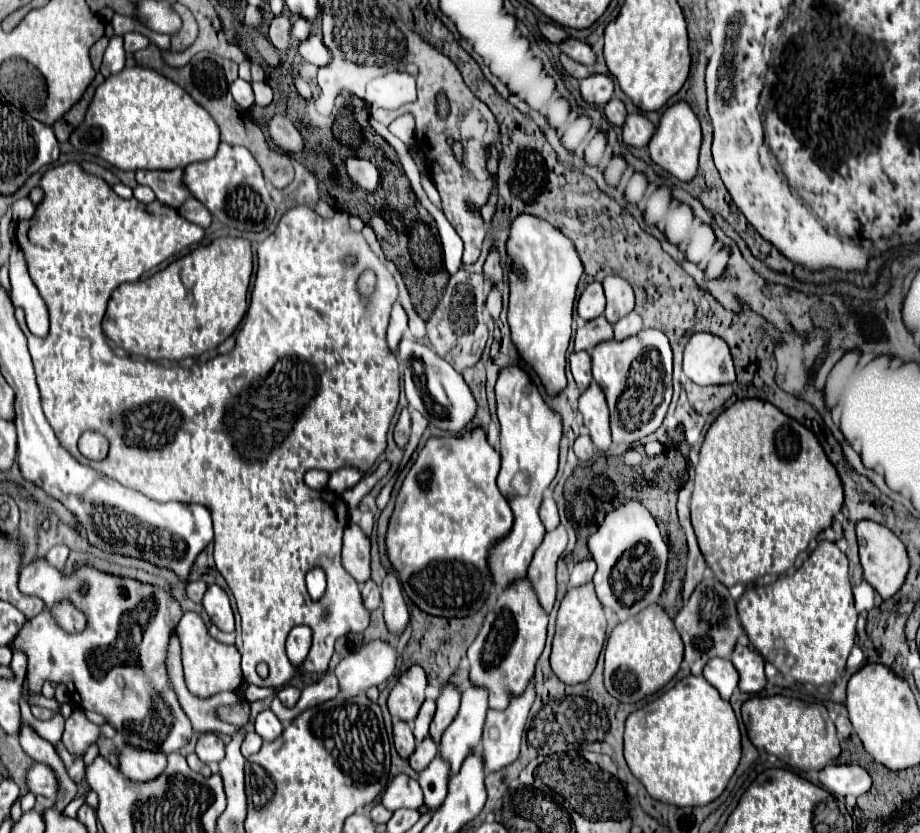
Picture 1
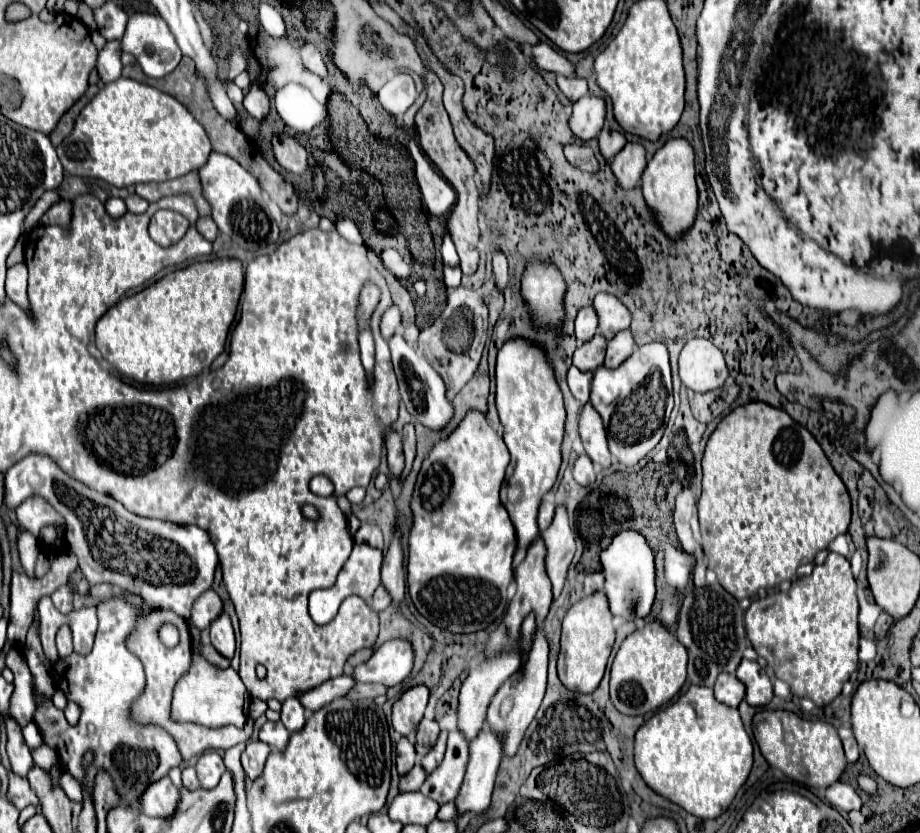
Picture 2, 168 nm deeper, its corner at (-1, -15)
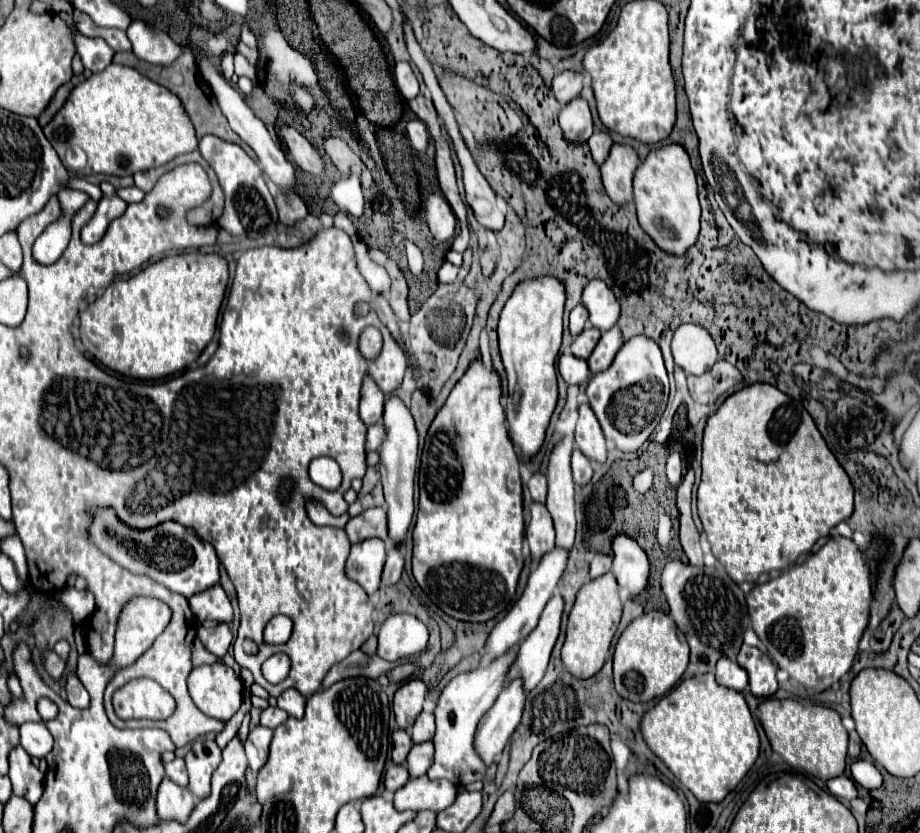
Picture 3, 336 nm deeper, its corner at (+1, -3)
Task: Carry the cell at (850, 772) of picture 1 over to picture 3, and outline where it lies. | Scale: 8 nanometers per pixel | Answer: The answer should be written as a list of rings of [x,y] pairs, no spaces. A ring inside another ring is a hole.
[[[837,776],[837,778],[831,778],[827,782],[827,788],[829,792],[835,796],[835,798],[845,798],[845,800],[853,800],[857,798],[857,786],[851,778],[847,776]]]

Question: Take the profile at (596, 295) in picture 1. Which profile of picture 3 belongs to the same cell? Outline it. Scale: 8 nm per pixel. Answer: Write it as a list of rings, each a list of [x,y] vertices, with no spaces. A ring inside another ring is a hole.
[[[581,304],[571,310],[571,314],[569,314],[569,330],[571,330],[571,336],[573,336],[573,338],[575,338],[577,334],[581,334],[583,328],[587,326],[587,316],[589,316],[589,314],[585,312],[585,308],[581,308]]]

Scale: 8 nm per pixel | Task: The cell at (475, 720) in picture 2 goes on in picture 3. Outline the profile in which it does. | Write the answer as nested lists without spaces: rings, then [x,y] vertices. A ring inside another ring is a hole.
[[[555,546],[553,550],[549,550],[541,560],[539,564],[531,570],[529,574],[529,582],[527,582],[527,588],[523,592],[523,596],[515,602],[515,606],[507,612],[507,616],[493,628],[489,640],[487,640],[487,652],[495,658],[495,656],[501,656],[501,652],[507,652],[513,644],[519,644],[523,638],[529,636],[529,632],[537,626],[537,620],[545,608],[545,604],[549,602],[549,598],[555,594],[555,588],[557,588],[557,582],[561,580],[565,568],[567,568],[567,560],[569,560],[569,550],[561,548],[561,546]]]

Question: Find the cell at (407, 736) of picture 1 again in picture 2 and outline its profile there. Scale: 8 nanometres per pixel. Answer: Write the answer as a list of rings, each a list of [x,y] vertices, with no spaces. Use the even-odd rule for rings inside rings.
[[[407,738],[397,742],[397,772],[403,776],[415,766],[415,748]]]

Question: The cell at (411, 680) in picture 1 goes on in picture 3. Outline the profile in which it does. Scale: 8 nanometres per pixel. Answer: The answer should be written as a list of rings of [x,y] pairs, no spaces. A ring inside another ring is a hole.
[[[413,678],[409,682],[405,682],[393,698],[393,712],[395,712],[395,720],[397,726],[403,730],[411,730],[415,718],[421,712],[423,700],[425,700],[425,684],[419,678]]]

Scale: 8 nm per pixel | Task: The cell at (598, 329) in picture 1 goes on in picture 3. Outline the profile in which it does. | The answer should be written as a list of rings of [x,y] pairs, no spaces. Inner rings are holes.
[[[587,326],[571,344],[571,352],[583,360],[587,360],[593,352],[593,348],[597,346],[599,342],[599,330],[593,328],[593,326]]]

